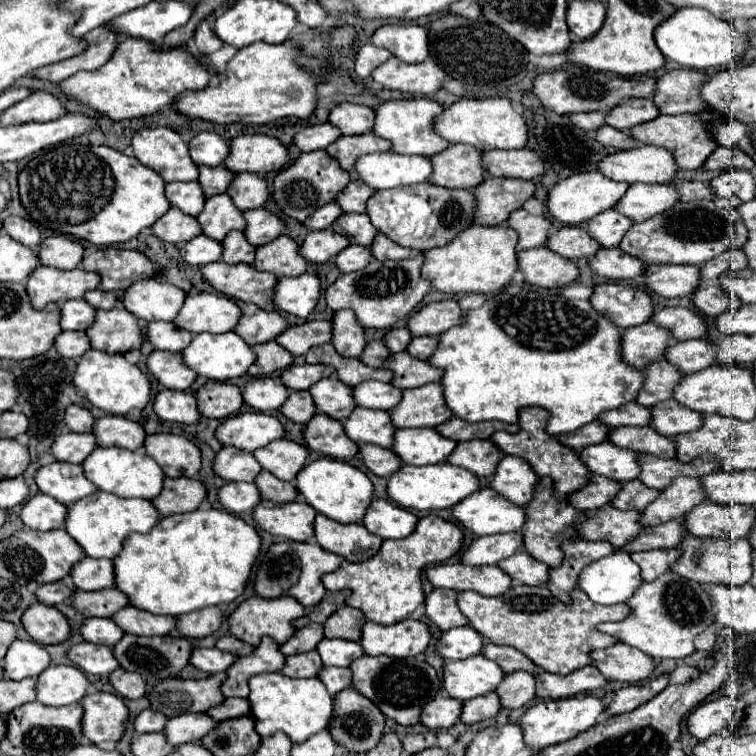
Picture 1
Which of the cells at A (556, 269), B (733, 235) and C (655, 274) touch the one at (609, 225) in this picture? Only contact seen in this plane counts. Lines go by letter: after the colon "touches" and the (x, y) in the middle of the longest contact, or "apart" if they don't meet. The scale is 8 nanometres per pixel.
A: apart
B: touches (624, 234)
C: apart

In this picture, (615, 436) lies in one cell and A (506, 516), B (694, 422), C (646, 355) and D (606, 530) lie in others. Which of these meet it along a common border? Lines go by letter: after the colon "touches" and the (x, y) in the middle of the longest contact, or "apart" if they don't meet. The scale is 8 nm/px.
A: apart
B: touches (660, 432)
C: apart
D: apart

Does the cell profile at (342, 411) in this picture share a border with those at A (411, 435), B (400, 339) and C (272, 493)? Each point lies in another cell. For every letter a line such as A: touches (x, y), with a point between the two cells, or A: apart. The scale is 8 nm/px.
A: apart
B: apart
C: apart

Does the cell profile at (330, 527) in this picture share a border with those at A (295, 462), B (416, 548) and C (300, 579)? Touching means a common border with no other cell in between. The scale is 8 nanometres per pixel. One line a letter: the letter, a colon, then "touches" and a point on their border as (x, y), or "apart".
A: apart
B: touches (368, 558)
C: touches (329, 551)

